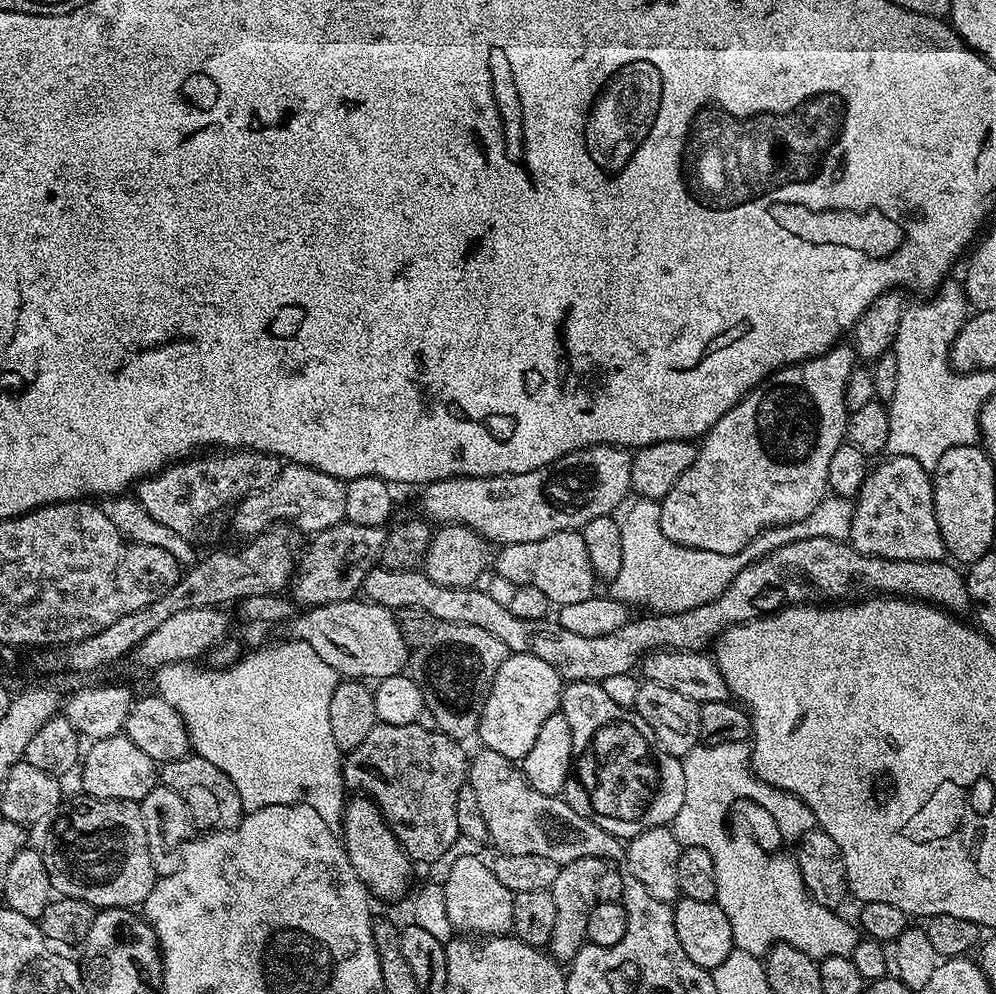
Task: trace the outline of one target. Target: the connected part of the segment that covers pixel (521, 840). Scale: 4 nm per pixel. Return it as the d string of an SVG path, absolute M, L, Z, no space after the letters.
M485 747L479 751L477 756L475 753L471 757L466 783L474 786L482 818L486 818L489 841L493 845L496 843L501 853L538 854L559 865L591 856L605 862L616 862L612 860L619 856L621 859L622 844L617 837L582 818L582 814L578 814L560 796L538 794L523 771L502 754Z

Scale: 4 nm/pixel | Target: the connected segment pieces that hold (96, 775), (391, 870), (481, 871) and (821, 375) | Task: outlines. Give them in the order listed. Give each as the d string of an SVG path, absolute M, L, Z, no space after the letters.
M123 734L91 741L83 753L79 772L80 784L84 787L83 795L94 800L139 802L146 798L146 794L150 794L150 790L158 787L156 761L150 758L150 754L138 750L138 746L134 746L134 742L130 742L130 738Z
M352 798L347 801L342 821L344 849L348 851L350 862L358 878L368 887L373 897L396 900L408 892L408 875L414 868L398 838L390 830L379 807L368 798Z
M480 856L458 859L444 884L446 911L453 929L472 938L506 936L511 933L514 918L513 893L494 878L491 863Z
M837 343L829 352L800 364L789 364L773 372L767 380L741 398L699 445L696 461L674 490L659 501L662 532L670 542L694 550L714 550L714 554L737 556L761 532L805 520L829 495L828 479L834 450L845 443L850 409L846 402L848 382L857 367L855 347Z

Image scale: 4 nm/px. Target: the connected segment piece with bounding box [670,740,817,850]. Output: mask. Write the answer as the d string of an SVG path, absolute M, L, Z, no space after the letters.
M739 740L729 744L701 742L695 744L682 759L686 774L686 798L682 802L682 810L678 810L676 819L670 825L681 845L702 846L706 850L712 848L712 836L719 835L720 826L726 825L724 804L731 806L736 796L752 796L752 799L760 799L760 803L776 816L785 841L799 841L800 837L817 827L810 806L803 804L799 796L792 796L780 788L772 788L754 775L747 743Z

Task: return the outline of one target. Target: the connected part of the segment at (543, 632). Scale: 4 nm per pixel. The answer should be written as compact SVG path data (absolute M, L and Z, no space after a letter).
M806 538L798 542L790 542L760 560L753 560L732 579L730 586L726 586L726 590L722 590L722 594L718 598L714 598L702 606L671 614L644 614L641 615L644 616L641 620L629 619L628 623L623 624L620 628L615 628L613 632L597 634L594 638L582 638L582 634L570 634L570 630L563 628L555 619L531 620L528 616L515 616L502 601L495 600L488 592L476 592L475 587L438 586L438 582L430 582L430 578L423 570L390 570L383 566L374 567L370 570L370 574L366 574L362 592L367 599L374 601L375 604L381 604L393 610L398 608L426 610L426 614L430 614L440 624L479 626L489 634L494 634L494 638L498 638L498 642L507 646L509 653L521 652L522 654L530 654L534 658L542 658L542 662L554 666L554 670L558 670L558 674L565 681L591 680L599 682L611 678L613 674L632 672L639 665L641 659L650 652L657 650L705 651L725 628L733 624L744 624L748 620L757 619L761 614L771 614L777 611L782 604L780 596L784 596L783 603L788 606L813 602L840 602L845 599L844 592L850 591L852 584L856 584L858 591L864 592L860 594L879 594L881 596L899 596L909 600L923 600L953 614L964 614L964 611L967 613L970 608L968 581L965 573L955 563L945 562L944 560L935 560L934 562L887 560L877 556L864 556L857 548L852 547L851 543L831 540L830 538Z

